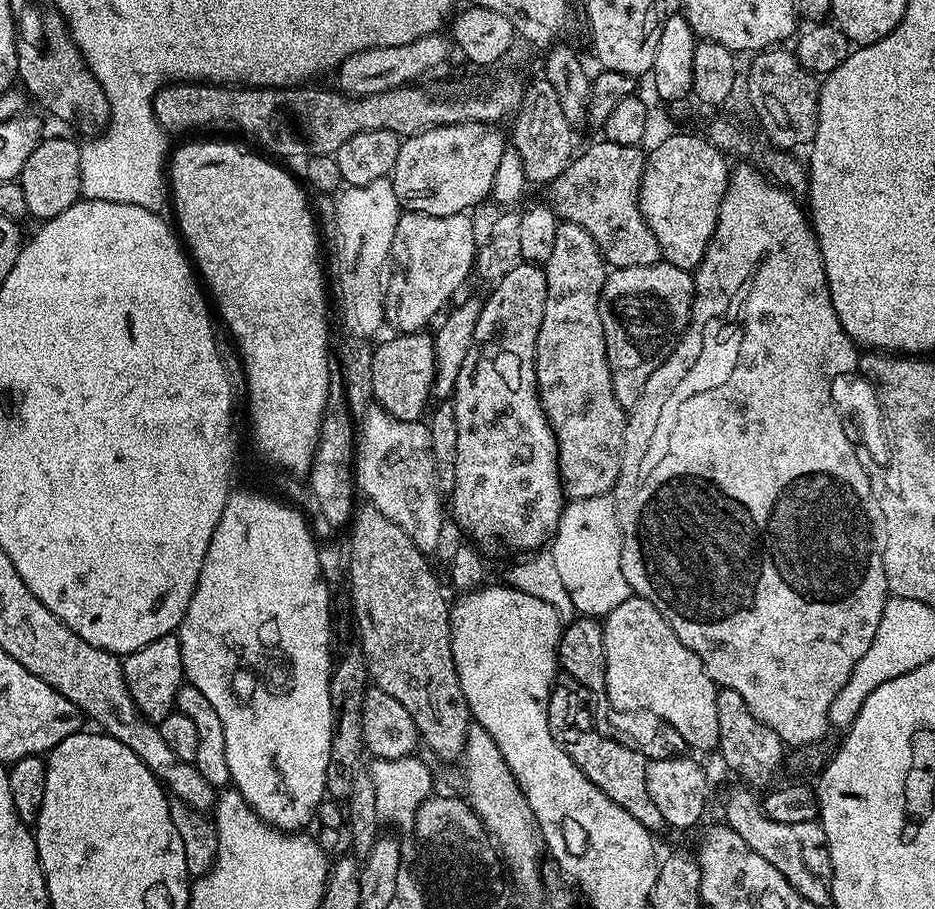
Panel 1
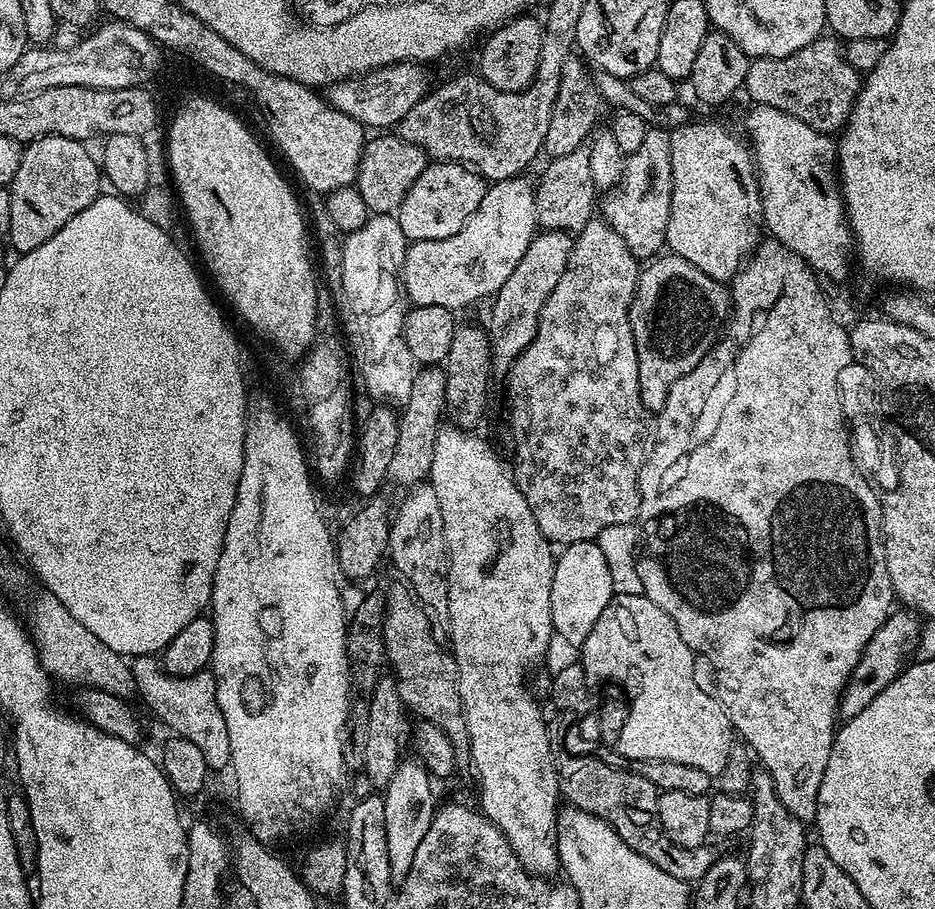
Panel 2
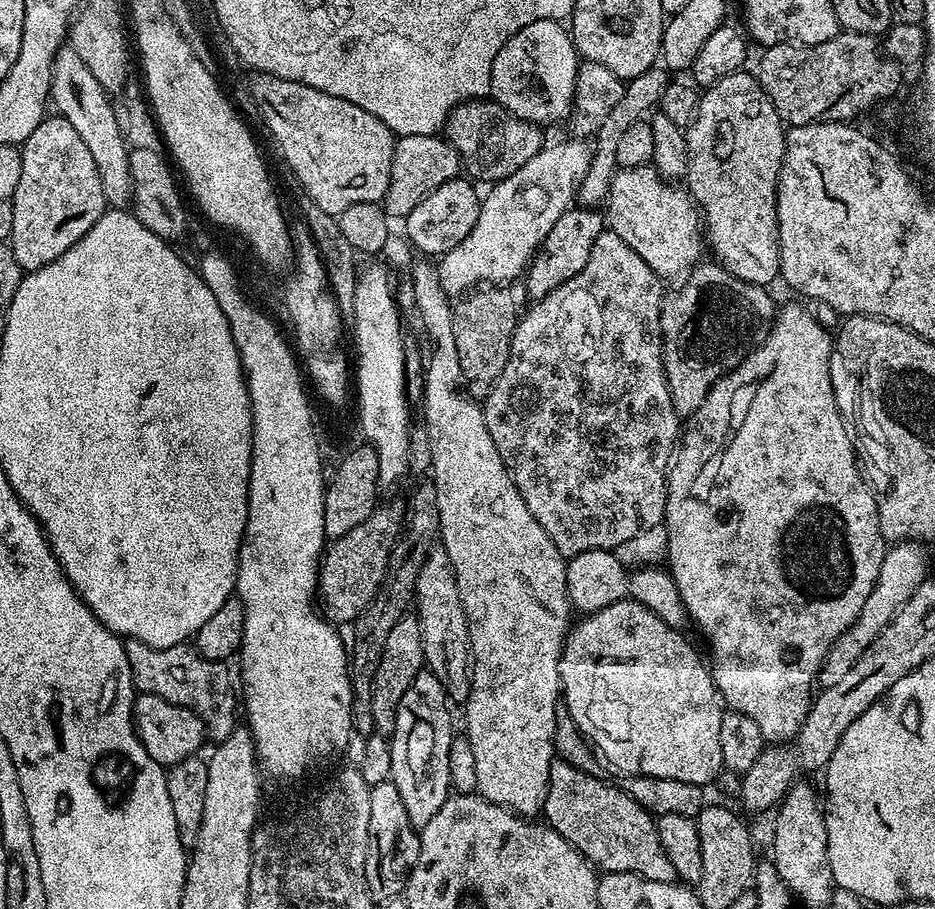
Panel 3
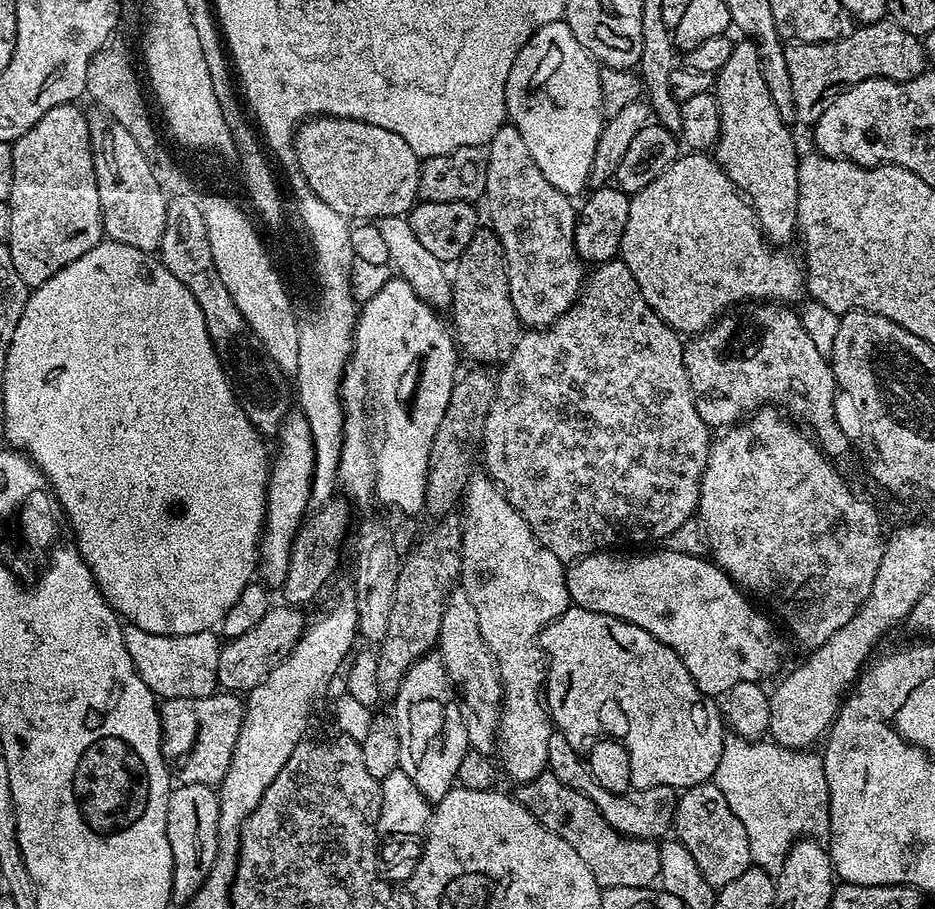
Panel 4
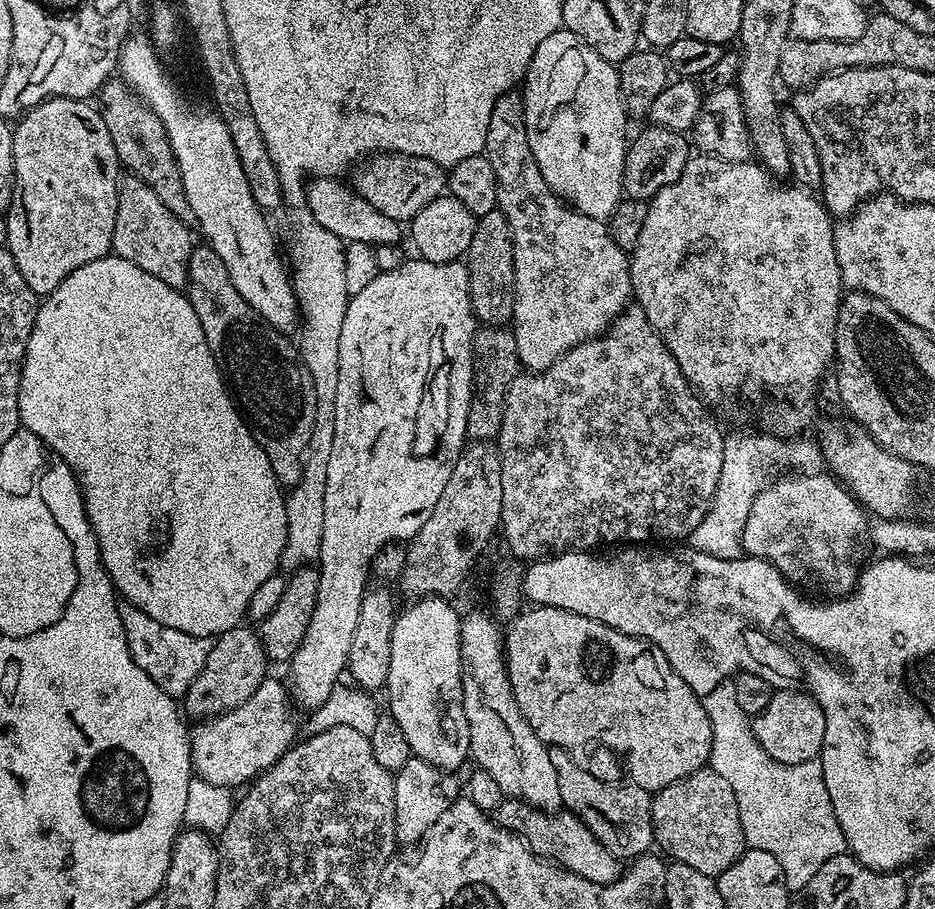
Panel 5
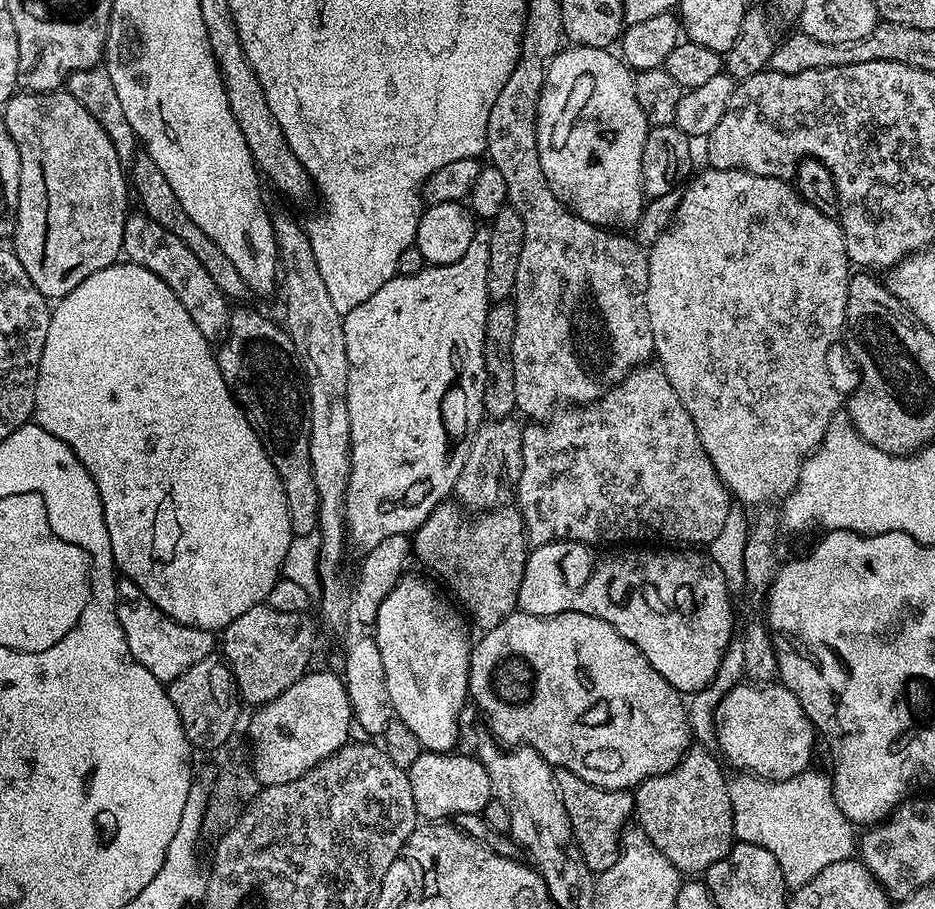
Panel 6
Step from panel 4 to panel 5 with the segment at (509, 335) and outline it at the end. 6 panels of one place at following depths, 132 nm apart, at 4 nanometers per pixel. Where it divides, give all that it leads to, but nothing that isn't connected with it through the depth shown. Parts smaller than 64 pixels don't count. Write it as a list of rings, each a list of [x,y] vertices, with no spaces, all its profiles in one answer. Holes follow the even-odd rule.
[[[499,208],[477,217],[474,236],[466,253],[471,306],[477,321],[489,327],[507,325],[512,318],[514,294],[513,242],[506,216]]]

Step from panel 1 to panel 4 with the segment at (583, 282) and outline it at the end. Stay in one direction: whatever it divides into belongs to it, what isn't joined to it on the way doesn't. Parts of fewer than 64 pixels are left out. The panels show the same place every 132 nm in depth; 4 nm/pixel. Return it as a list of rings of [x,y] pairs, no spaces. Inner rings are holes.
[[[617,258],[607,260],[604,264],[597,264],[587,273],[586,279],[580,289],[580,295],[576,298],[576,303],[571,304],[564,313],[558,317],[553,324],[549,324],[546,328],[538,328],[528,330],[520,336],[513,352],[509,354],[498,372],[496,382],[496,393],[494,394],[494,402],[490,406],[490,414],[486,414],[486,426],[484,427],[484,438],[482,441],[482,464],[486,467],[487,475],[504,491],[504,496],[510,502],[510,506],[514,506],[514,510],[518,510],[518,514],[522,514],[522,518],[530,526],[530,530],[534,534],[534,538],[538,538],[538,542],[542,542],[542,546],[546,546],[546,550],[550,550],[550,554],[554,554],[558,559],[565,562],[575,562],[581,560],[583,556],[591,556],[594,552],[603,552],[605,550],[615,549],[616,544],[636,544],[632,546],[648,546],[651,540],[660,540],[656,542],[667,541],[670,534],[674,534],[674,530],[681,528],[687,520],[693,519],[694,513],[697,511],[700,503],[700,479],[708,465],[708,451],[711,449],[714,439],[713,433],[710,431],[708,424],[702,422],[702,418],[698,414],[698,406],[696,399],[692,393],[690,386],[690,378],[686,374],[686,366],[684,365],[684,346],[685,341],[682,339],[681,333],[676,332],[665,322],[656,311],[650,306],[650,302],[646,302],[646,298],[642,298],[642,290],[638,290],[638,282],[634,282],[634,274],[630,274],[630,266],[626,266],[624,261]]]

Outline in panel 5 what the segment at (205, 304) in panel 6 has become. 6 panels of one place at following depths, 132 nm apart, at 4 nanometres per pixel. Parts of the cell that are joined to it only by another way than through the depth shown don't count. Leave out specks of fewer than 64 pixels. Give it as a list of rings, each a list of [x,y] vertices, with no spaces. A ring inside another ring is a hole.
[[[125,175],[118,188],[118,210],[114,218],[112,252],[142,266],[146,274],[162,278],[166,286],[183,289],[188,282],[188,263],[194,247],[189,225],[183,224],[137,176]]]

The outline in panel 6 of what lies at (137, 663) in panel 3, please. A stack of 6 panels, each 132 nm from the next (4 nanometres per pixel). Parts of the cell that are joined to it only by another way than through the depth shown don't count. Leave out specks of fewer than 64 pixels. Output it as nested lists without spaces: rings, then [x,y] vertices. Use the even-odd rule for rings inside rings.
[[[121,579],[118,596],[123,601],[118,608],[118,622],[122,626],[122,634],[126,634],[126,646],[130,646],[130,654],[134,654],[136,661],[146,666],[146,670],[150,670],[150,674],[154,674],[154,678],[161,682],[171,682],[178,678],[178,674],[186,674],[190,666],[198,666],[202,658],[217,651],[218,640],[213,633],[174,622],[174,618],[151,604],[140,593],[138,586],[134,586],[134,582]]]

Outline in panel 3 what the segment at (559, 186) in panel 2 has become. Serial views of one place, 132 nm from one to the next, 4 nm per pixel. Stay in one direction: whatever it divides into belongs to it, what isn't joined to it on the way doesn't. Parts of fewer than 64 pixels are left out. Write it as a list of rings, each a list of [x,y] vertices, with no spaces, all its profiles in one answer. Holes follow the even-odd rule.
[[[654,66],[650,70],[638,74],[632,80],[625,83],[622,98],[618,98],[614,110],[610,110],[610,114],[606,117],[606,122],[602,122],[602,126],[594,137],[592,165],[586,178],[580,183],[579,190],[576,191],[576,200],[579,201],[581,205],[600,206],[607,201],[610,182],[618,171],[616,151],[618,150],[618,141],[622,139],[622,133],[624,133],[628,127],[634,126],[634,122],[645,119],[645,117],[659,105],[660,96],[664,92],[664,87],[669,83],[669,73],[660,66]]]

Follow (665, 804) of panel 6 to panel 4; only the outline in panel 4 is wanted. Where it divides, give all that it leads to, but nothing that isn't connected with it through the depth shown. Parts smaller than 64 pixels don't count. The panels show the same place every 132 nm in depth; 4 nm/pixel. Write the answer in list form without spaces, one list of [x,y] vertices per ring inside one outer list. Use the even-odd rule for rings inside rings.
[[[714,782],[685,788],[679,793],[674,836],[682,842],[682,846],[686,846],[686,850],[690,850],[694,862],[698,862],[698,870],[702,870],[702,878],[706,878],[706,882],[710,882],[714,889],[724,888],[734,882],[734,878],[746,874],[746,870],[753,867],[746,826],[738,822],[738,814],[730,810],[722,790],[718,790]]]

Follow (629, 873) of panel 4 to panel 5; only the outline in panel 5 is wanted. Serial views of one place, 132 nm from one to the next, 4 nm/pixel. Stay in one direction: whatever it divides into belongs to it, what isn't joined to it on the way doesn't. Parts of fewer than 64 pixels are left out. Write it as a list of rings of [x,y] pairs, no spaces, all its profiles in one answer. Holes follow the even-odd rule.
[[[509,796],[496,807],[494,819],[506,830],[523,836],[541,857],[559,864],[561,868],[570,869],[594,885],[603,886],[620,877],[622,862],[614,854],[610,854],[610,850],[606,850],[606,846],[602,846],[602,842],[598,842],[598,838],[590,834],[579,816],[572,812],[532,808],[525,800]]]

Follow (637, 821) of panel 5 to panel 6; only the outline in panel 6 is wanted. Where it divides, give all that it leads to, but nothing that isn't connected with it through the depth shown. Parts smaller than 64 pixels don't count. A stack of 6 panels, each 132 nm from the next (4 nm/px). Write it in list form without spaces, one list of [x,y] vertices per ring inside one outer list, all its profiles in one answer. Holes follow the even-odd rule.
[[[565,768],[555,769],[558,794],[566,806],[566,818],[572,827],[572,839],[580,847],[586,866],[594,874],[610,870],[620,857],[620,838],[634,816],[634,796],[628,790],[610,790],[587,784],[578,774]]]

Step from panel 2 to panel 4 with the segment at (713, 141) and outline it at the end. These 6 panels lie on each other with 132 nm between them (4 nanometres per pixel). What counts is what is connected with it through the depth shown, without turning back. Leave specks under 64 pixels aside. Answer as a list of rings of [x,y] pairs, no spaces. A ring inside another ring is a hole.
[[[740,38],[733,43],[726,66],[722,66],[722,70],[716,73],[714,95],[720,111],[720,137],[714,145],[714,159],[723,172],[735,182],[737,188],[746,190],[749,197],[756,196],[756,217],[760,222],[760,229],[769,241],[776,246],[787,245],[784,243],[798,232],[796,219],[800,160],[798,155],[796,156],[796,144],[792,141],[793,129],[785,124],[774,107],[774,98],[770,98],[770,90],[766,90],[766,81],[762,78],[760,55],[751,40]]]

